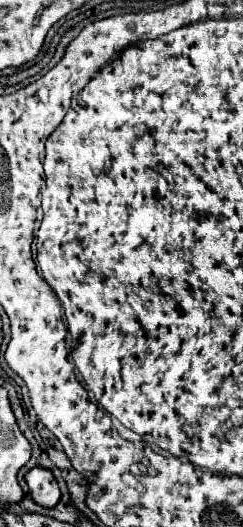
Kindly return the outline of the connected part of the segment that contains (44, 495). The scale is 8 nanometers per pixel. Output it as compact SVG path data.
M33 468L25 474L25 482L29 486L29 494L31 498L43 506L43 508L53 508L59 502L59 486L57 480L53 478L51 470L45 468Z

